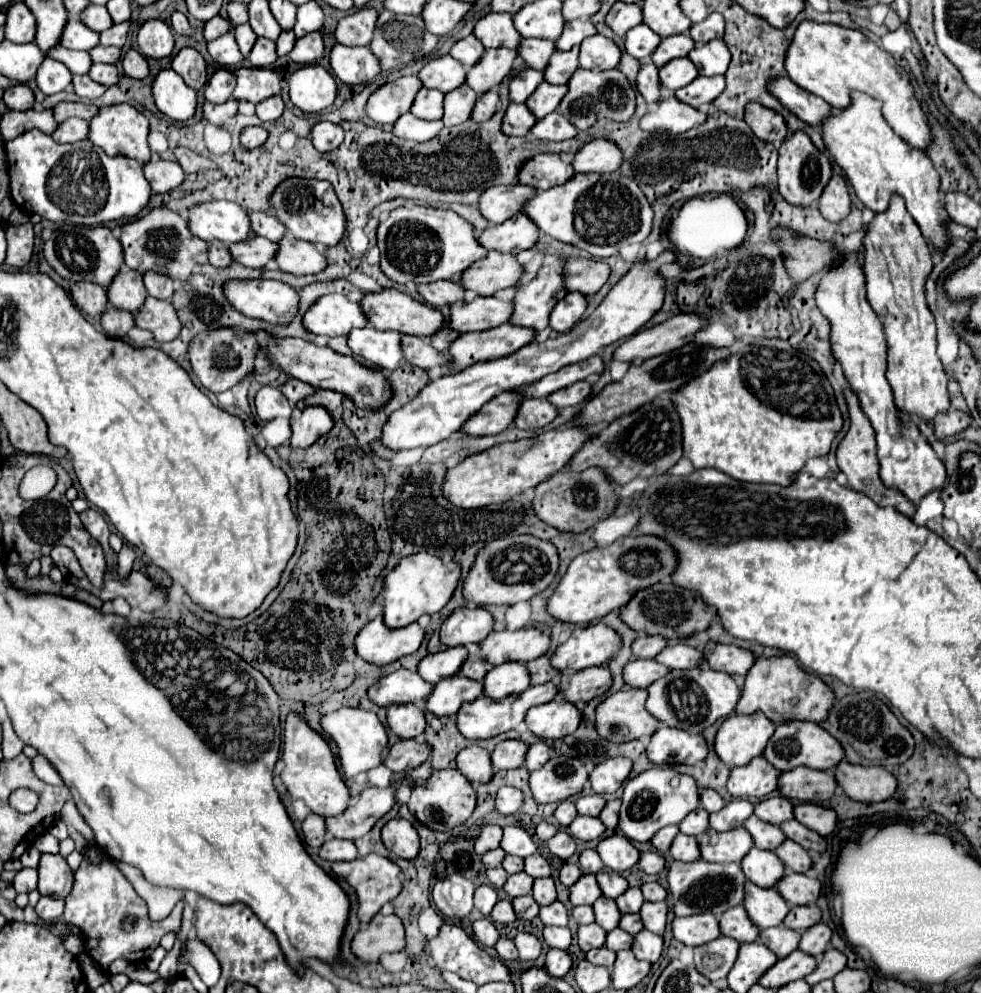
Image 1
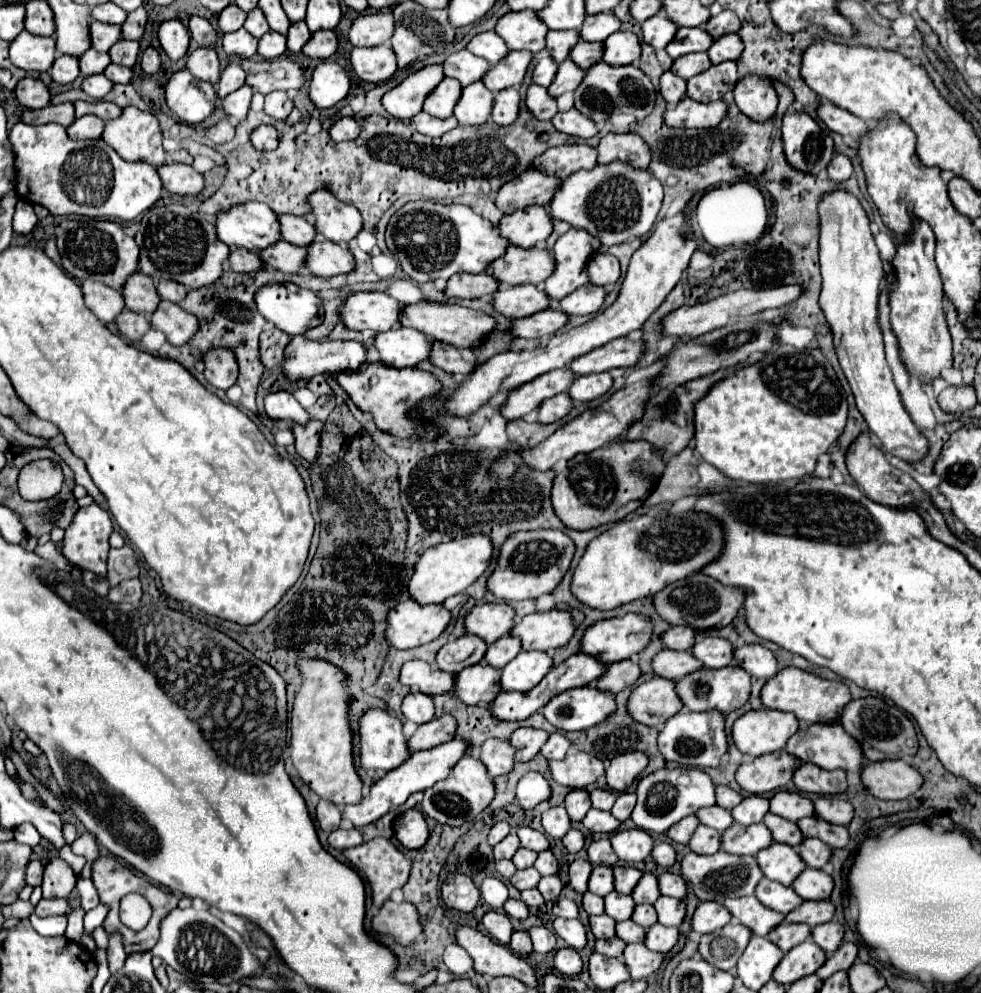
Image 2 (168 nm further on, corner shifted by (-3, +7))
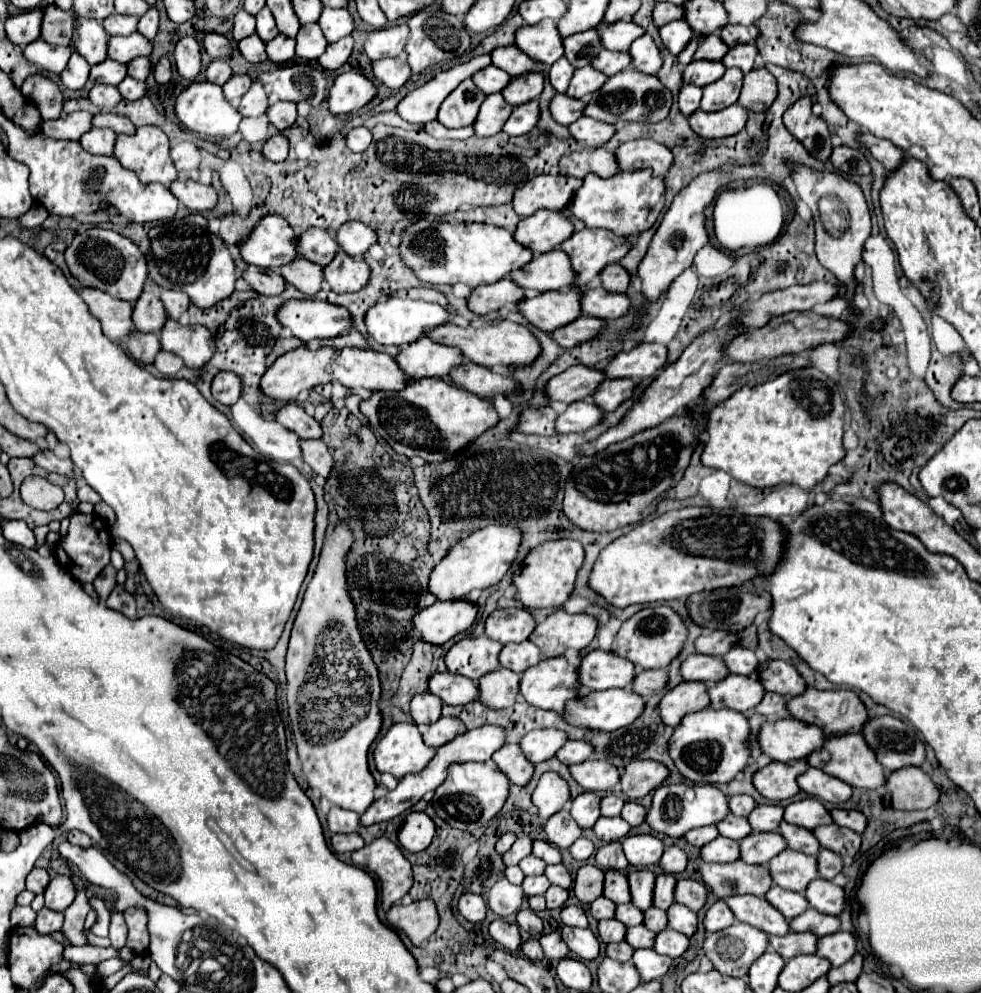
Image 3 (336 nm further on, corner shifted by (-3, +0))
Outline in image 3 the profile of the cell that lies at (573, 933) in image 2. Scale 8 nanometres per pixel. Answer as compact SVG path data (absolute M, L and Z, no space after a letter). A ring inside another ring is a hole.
M563 927L561 937L567 943L569 951L579 959L595 959L599 955L599 939L591 933L591 929L575 929Z

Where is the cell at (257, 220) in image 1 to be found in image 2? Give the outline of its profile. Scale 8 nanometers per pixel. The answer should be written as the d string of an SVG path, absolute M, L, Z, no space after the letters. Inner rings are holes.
M283 214L279 216L279 224L281 224L283 240L295 246L309 246L317 236L315 226L307 218L301 218L301 216Z

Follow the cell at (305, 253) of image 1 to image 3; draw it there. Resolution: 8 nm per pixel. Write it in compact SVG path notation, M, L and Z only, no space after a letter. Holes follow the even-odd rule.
M339 249L335 259L323 269L323 277L335 293L359 291L369 281L369 267L363 259L351 257Z

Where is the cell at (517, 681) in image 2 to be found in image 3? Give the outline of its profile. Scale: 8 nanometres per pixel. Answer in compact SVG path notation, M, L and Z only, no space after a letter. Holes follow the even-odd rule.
M553 657L523 671L519 693L535 707L563 713L565 701L575 697L577 687L577 667L565 657Z

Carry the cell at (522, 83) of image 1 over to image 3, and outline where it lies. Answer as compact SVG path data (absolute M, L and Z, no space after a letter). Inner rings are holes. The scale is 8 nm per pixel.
M561 57L559 61L555 61L555 63L551 65L551 69L549 69L549 83L553 85L553 89L555 89L557 93L565 93L567 83L569 83L573 71L575 71L575 69L567 63L565 57Z

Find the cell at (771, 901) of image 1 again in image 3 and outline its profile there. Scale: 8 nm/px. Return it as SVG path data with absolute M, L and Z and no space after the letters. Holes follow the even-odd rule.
M773 885L773 887L767 891L765 899L767 899L779 913L783 913L785 919L793 919L793 917L801 915L801 913L809 907L805 895L793 893L793 891L783 891L783 889L777 887L777 885Z

